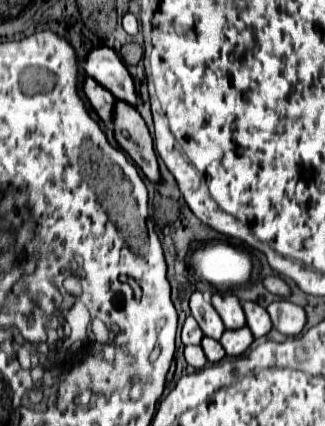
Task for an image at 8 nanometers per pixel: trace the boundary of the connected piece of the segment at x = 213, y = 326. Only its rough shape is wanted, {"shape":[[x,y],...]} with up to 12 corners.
{"shape":[[202,292],[190,298],[190,310],[204,336],[220,340],[226,330]]}

